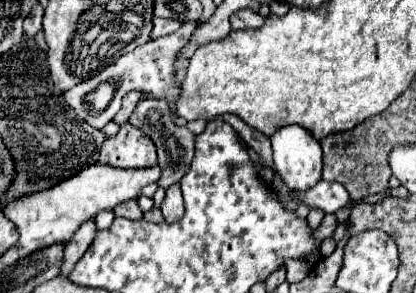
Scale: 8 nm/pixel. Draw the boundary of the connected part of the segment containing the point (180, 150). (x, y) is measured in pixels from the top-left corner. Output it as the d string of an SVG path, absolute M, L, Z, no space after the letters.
M141 100L139 102L139 114L131 114L129 122L133 126L137 126L139 130L143 130L145 134L151 136L151 140L155 142L157 146L157 154L159 154L159 166L161 166L161 178L159 178L159 186L161 188L169 188L173 186L175 182L179 182L189 166L191 166L191 160L193 160L193 152L195 152L195 134L189 130L189 128L181 128L181 126L175 126L173 122L173 116L169 112L169 106L165 100Z

